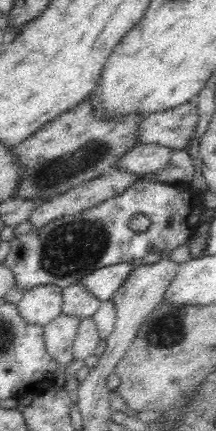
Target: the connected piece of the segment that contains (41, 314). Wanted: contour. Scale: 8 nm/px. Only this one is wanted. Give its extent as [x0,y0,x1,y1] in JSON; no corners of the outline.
[16,284,62,327]

